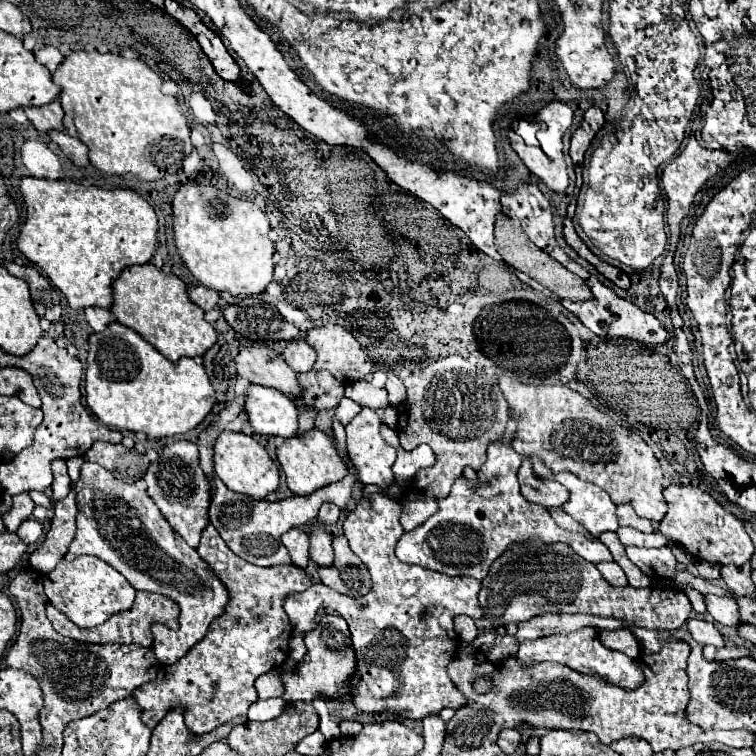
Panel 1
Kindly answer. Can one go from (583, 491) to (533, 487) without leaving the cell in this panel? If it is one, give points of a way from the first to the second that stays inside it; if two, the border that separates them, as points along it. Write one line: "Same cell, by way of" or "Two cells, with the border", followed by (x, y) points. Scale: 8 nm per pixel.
Two cells, with the border (526, 459), (531, 463), (531, 470), (534, 472), (534, 475), (548, 481), (552, 480), (561, 483), (564, 487), (568, 488), (569, 501), (563, 508)

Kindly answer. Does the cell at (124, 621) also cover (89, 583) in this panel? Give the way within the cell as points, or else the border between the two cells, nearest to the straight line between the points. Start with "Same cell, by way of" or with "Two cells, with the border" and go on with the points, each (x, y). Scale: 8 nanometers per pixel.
Two cells, with the border (63, 613), (70, 618), (70, 621), (76, 623), (78, 627), (91, 629), (96, 627), (96, 625), (105, 623), (110, 615), (132, 607), (137, 592)

